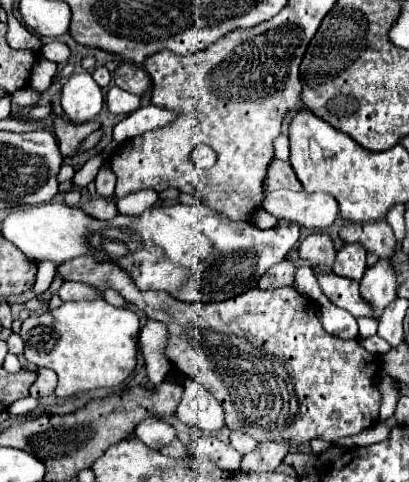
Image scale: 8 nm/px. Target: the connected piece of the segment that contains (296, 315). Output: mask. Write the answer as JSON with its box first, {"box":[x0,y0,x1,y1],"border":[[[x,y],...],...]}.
{"box":[56,255,380,447],"border":[[[84,255],[64,261],[58,265],[56,273],[64,281],[80,281],[100,293],[110,287],[144,311],[148,319],[164,323],[168,327],[164,355],[184,375],[198,379],[218,399],[228,429],[238,429],[256,441],[290,441],[292,447],[298,447],[314,437],[336,441],[340,437],[358,435],[378,419],[380,391],[376,387],[376,375],[380,357],[362,349],[356,339],[328,335],[318,321],[314,301],[298,293],[292,285],[274,291],[260,291],[254,287],[222,303],[186,303],[174,299],[166,291],[140,291],[132,277],[122,267],[114,265],[114,261],[96,261]]]}

